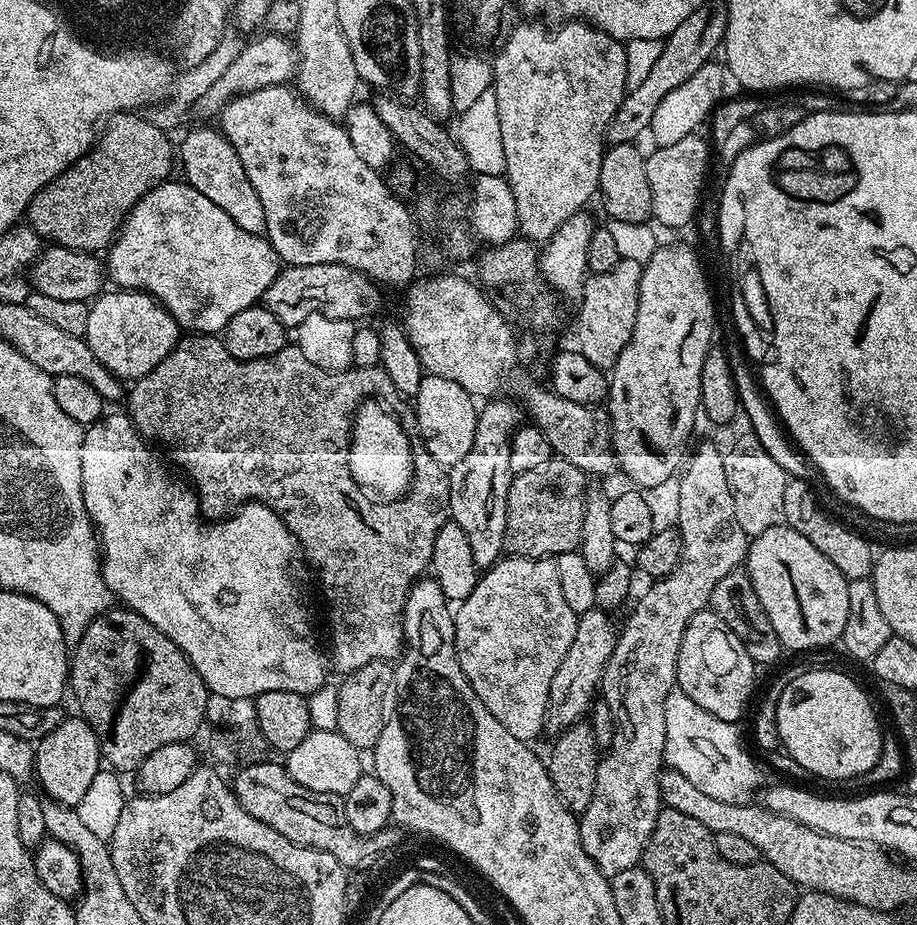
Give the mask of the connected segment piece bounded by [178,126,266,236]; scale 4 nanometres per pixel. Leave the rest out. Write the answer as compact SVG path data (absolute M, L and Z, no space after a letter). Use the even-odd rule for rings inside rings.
M200 126L184 136L184 141L178 144L178 160L184 163L183 179L198 194L206 194L218 210L223 210L234 218L234 226L242 226L246 234L264 236L266 226L266 210L262 206L262 198L250 186L250 178L246 178L246 170L242 170L242 162L230 142L219 127Z

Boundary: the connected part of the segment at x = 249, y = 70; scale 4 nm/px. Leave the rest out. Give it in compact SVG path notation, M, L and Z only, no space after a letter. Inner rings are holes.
M268 32L266 34L266 36L248 43L221 72L220 76L213 79L212 87L192 104L190 109L192 114L195 113L204 119L201 121L209 121L206 119L217 117L221 109L233 97L254 90L269 88L272 85L285 85L295 77L299 56L291 39L279 33Z

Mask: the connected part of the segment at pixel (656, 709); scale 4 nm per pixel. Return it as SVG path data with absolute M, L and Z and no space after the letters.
M700 444L691 449L683 465L680 480L680 497L676 500L676 516L680 519L678 529L682 542L680 561L668 576L653 579L648 589L640 596L640 601L632 608L628 621L622 624L616 637L614 654L604 671L602 700L610 706L614 722L614 738L611 748L603 753L596 771L594 790L590 806L579 813L580 837L586 854L606 877L612 877L622 870L630 870L641 863L644 847L648 845L654 822L662 807L660 798L660 774L665 767L666 750L666 698L677 687L678 650L682 650L682 634L690 626L694 614L708 608L710 590L718 586L718 581L726 574L737 571L745 563L750 538L738 523L734 514L734 498L726 483L724 452L712 444Z

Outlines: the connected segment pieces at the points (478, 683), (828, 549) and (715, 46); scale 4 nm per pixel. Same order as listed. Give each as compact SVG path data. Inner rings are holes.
M505 555L477 579L472 593L459 601L454 619L456 657L474 694L478 694L482 706L486 706L514 738L532 742L540 731L545 731L550 684L554 682L558 666L562 666L562 658L566 658L566 650L570 650L570 642L574 642L578 619L578 613L570 610L562 594L555 559L532 560L528 556Z
M789 479L786 486L786 494L782 494L782 510L784 511L784 523L788 527L798 530L806 542L811 542L842 574L847 580L867 580L871 577L872 568L876 565L876 556L872 548L868 545L868 540L864 536L859 536L856 532L851 532L844 524L839 524L832 516L824 513L822 505L816 501L816 496L812 493L812 488L808 485L807 479Z
M705 4L698 10L694 10L681 26L665 37L662 54L659 55L657 62L654 62L649 77L642 82L642 86L634 86L625 91L623 102L618 106L614 118L608 124L606 140L609 145L631 144L639 141L639 136L643 132L645 135L651 129L654 110L658 108L658 102L662 102L662 98L666 98L670 90L688 81L690 77L696 76L702 65L713 59L712 54L719 51L725 30L728 28L728 12L723 7L716 10L710 8Z

